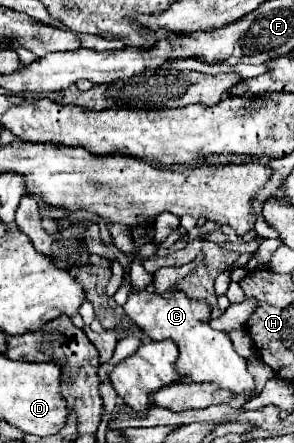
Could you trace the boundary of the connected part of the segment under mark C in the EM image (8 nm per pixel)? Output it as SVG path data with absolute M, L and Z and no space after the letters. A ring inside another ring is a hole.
M154 281L146 287L146 289L130 289L128 293L128 301L124 303L124 313L140 327L140 331L144 331L152 341L162 341L162 339L172 339L178 349L178 361L176 367L180 371L180 375L184 375L186 379L192 379L194 383L216 383L218 387L226 387L230 389L236 399L234 403L240 405L248 399L252 399L252 395L248 391L254 389L254 381L246 369L246 361L234 351L230 337L224 331L214 331L210 327L210 311L206 303L190 299L188 295L184 295L184 291L172 287L166 293L158 295Z

